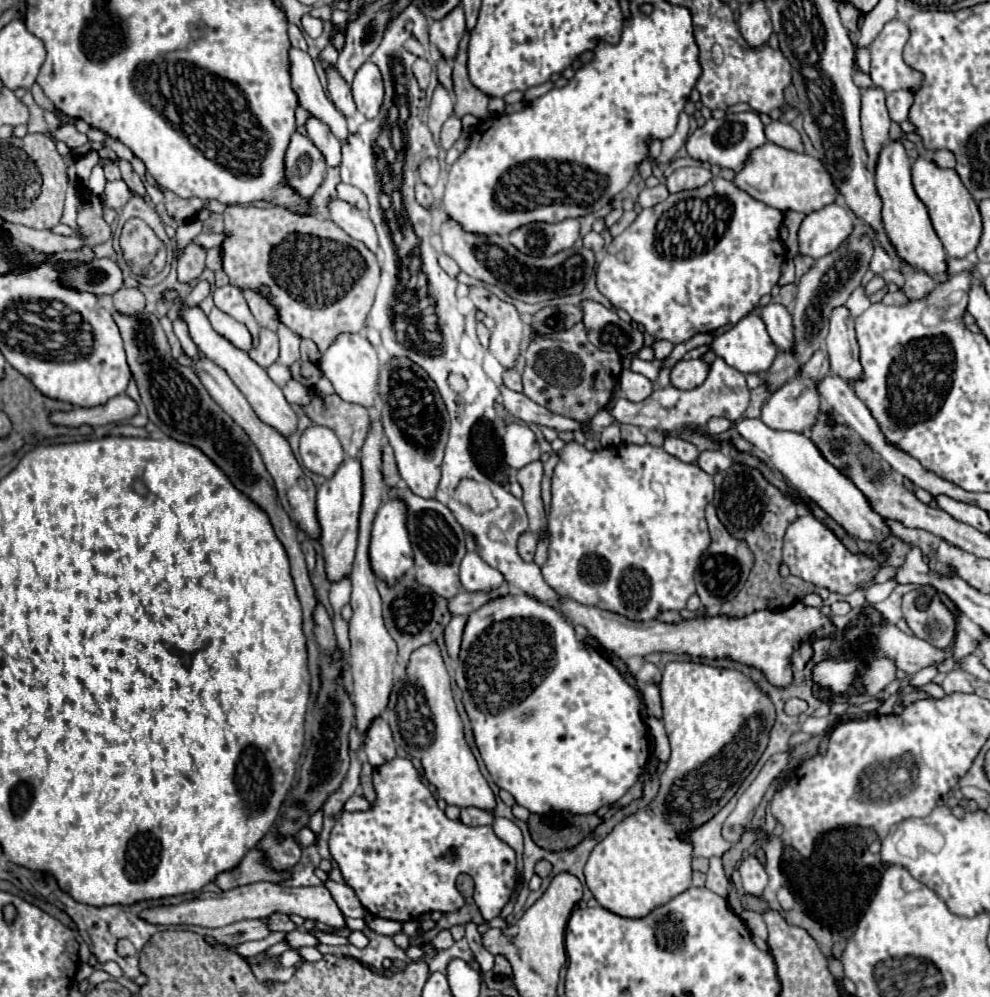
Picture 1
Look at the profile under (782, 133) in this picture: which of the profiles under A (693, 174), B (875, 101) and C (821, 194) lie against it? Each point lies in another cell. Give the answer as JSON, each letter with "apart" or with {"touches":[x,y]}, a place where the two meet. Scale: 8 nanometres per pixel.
{"A":"apart","B":"apart","C":{"touches":[784,147]}}

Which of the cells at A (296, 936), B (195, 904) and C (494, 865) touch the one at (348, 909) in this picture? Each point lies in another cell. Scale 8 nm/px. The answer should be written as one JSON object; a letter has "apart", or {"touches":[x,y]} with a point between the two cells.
{"A":"apart","B":{"touches":[334,901]},"C":{"touches":[357,897]}}

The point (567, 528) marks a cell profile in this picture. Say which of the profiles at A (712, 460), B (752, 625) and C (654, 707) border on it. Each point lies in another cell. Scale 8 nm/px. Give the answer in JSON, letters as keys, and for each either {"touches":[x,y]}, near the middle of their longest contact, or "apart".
{"A":{"touches":[703,469]},"B":{"touches":[606,609]},"C":"apart"}

